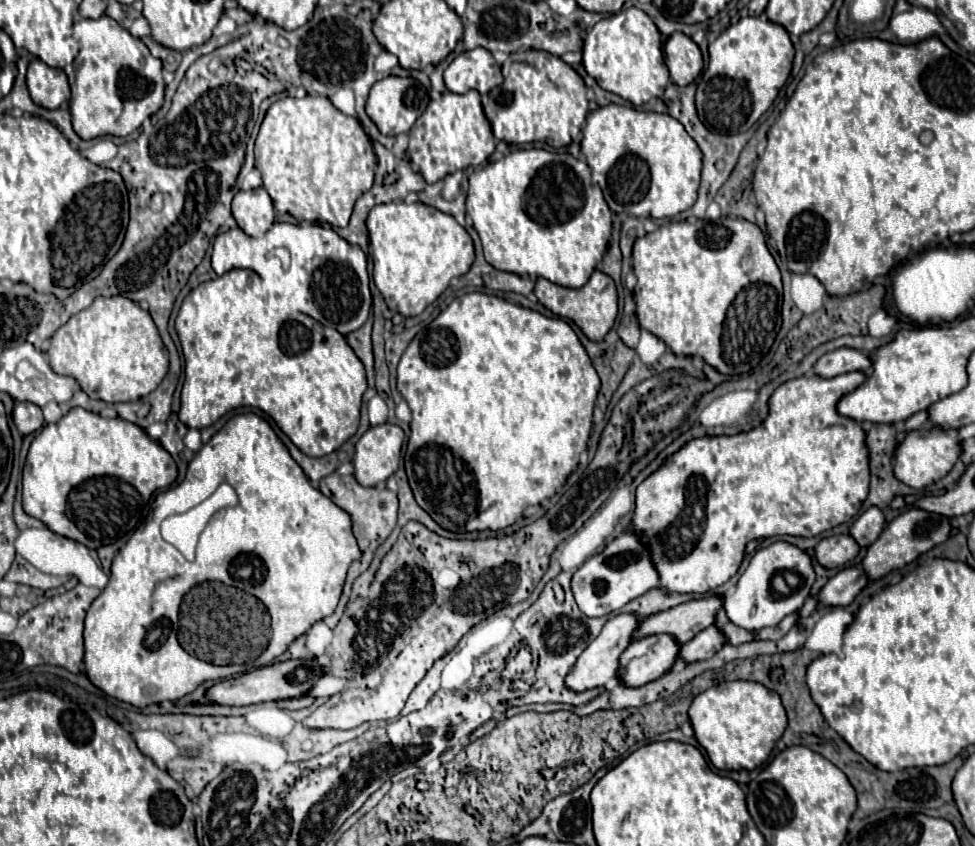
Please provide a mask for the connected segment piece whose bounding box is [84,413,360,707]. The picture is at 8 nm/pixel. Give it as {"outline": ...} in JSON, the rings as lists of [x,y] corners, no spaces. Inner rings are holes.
{"outline":[[[244,413],[244,415],[234,415],[224,427],[222,431],[218,431],[196,455],[194,459],[190,461],[188,465],[188,471],[186,471],[186,479],[176,487],[176,489],[166,489],[162,493],[156,495],[154,499],[154,509],[152,509],[152,519],[148,521],[148,525],[144,525],[142,529],[138,529],[130,541],[118,551],[118,555],[114,557],[112,561],[112,573],[110,573],[110,581],[108,585],[102,589],[102,593],[94,599],[94,603],[90,605],[88,609],[88,615],[86,615],[86,623],[84,623],[84,645],[86,645],[86,651],[84,651],[84,665],[86,665],[86,675],[90,679],[92,685],[96,685],[98,689],[102,689],[106,695],[114,697],[114,699],[120,699],[124,703],[130,703],[130,705],[136,705],[136,707],[146,707],[150,703],[162,703],[162,701],[172,701],[172,699],[180,699],[184,697],[186,693],[194,691],[200,683],[204,681],[222,681],[226,677],[234,677],[234,675],[240,675],[240,673],[246,673],[246,665],[250,665],[250,661],[254,661],[254,657],[258,657],[258,653],[262,653],[252,665],[268,665],[272,663],[274,657],[282,655],[286,651],[286,647],[296,639],[300,637],[302,633],[306,633],[316,621],[324,619],[326,615],[334,613],[336,605],[338,605],[338,599],[342,595],[342,587],[344,587],[344,579],[346,579],[346,571],[350,567],[352,561],[360,559],[360,549],[356,545],[356,539],[352,535],[352,521],[350,521],[350,515],[342,509],[338,509],[338,505],[334,505],[326,495],[322,495],[318,489],[314,489],[308,481],[308,477],[304,475],[304,471],[300,469],[300,465],[290,457],[288,449],[282,445],[282,441],[276,437],[276,433],[272,431],[272,427],[258,415],[254,413]],[[220,483],[228,483],[234,487],[236,495],[238,495],[238,505],[236,507],[230,507],[230,509],[224,509],[220,513],[216,513],[212,517],[212,521],[206,525],[206,529],[202,531],[202,537],[200,537],[200,547],[196,551],[196,559],[194,561],[186,561],[180,551],[166,543],[160,535],[160,523],[170,515],[170,513],[184,513],[188,511],[192,505],[198,505],[200,501],[204,501],[208,495],[214,493],[214,489],[220,485]],[[180,601],[182,601],[182,629],[178,629],[178,607],[180,607]]]}

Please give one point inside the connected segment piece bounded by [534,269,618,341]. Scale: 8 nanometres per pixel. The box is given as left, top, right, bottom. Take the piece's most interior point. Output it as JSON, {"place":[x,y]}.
{"place":[593,307]}

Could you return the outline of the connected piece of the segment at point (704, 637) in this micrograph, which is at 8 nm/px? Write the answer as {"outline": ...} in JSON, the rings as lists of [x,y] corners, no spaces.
{"outline":[[[712,625],[700,631],[692,641],[682,645],[678,651],[678,659],[682,659],[684,663],[696,663],[696,661],[710,659],[714,653],[718,653],[718,649],[722,649],[724,643],[726,643],[724,635]]]}

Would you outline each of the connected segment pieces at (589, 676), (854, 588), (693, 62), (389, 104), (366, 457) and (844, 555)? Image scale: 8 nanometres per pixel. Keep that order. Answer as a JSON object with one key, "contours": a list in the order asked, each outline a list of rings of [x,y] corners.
{"contours":[[[[620,613],[620,615],[612,617],[612,619],[608,619],[606,625],[602,627],[600,635],[582,651],[582,655],[578,657],[574,669],[570,669],[570,673],[566,675],[566,689],[574,691],[574,693],[582,693],[586,689],[600,687],[608,679],[616,677],[616,673],[618,673],[618,657],[630,645],[632,633],[634,633],[634,629],[638,625],[640,625],[640,619],[636,615],[630,615],[630,613]]],[[[860,567],[838,571],[816,595],[818,607],[846,607],[864,589],[866,573]]],[[[672,33],[664,45],[666,65],[676,85],[690,85],[702,71],[704,61],[698,45],[684,33]]],[[[386,77],[370,89],[370,97],[368,97],[368,103],[366,103],[366,113],[376,123],[376,127],[380,129],[382,135],[392,135],[394,137],[394,135],[410,131],[414,121],[426,109],[428,101],[430,101],[428,91],[420,81],[414,81],[412,77]]],[[[382,423],[370,427],[356,443],[354,453],[354,477],[364,487],[374,487],[396,473],[400,463],[400,451],[404,443],[404,431],[398,425]]],[[[832,535],[832,537],[824,537],[816,547],[816,561],[820,565],[824,565],[826,569],[836,569],[842,567],[844,563],[856,559],[860,547],[858,543],[850,537],[850,535]]]]}

